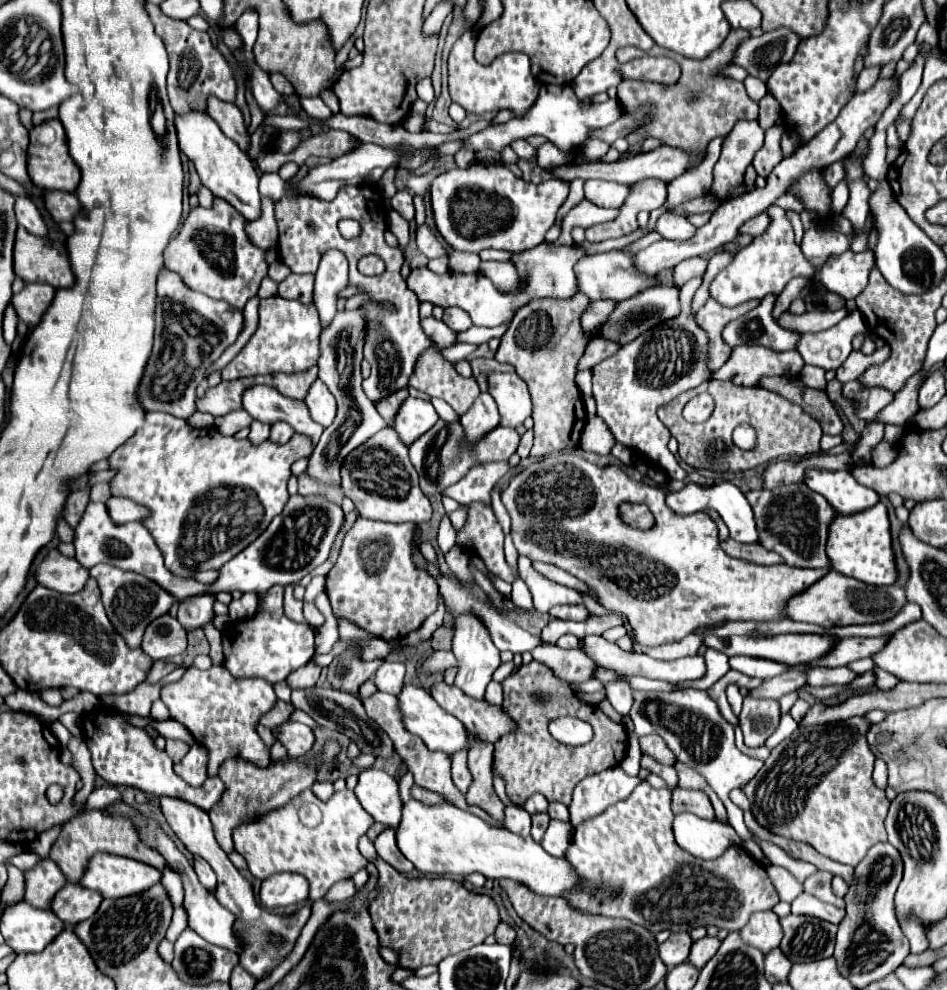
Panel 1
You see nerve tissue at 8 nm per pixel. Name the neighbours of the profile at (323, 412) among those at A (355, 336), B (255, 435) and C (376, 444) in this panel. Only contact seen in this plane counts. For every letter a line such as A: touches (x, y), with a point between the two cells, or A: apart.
A: touches (333, 398)
B: apart
C: apart

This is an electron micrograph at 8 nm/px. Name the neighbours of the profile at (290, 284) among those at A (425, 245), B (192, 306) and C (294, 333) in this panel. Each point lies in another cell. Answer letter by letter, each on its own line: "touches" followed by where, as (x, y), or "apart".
A: apart
B: apart
C: touches (294, 300)

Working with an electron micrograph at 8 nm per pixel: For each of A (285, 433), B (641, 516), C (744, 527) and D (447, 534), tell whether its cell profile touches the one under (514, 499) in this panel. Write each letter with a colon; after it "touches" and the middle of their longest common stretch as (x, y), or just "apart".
A: apart
B: touches (634, 526)
C: touches (678, 512)
D: apart

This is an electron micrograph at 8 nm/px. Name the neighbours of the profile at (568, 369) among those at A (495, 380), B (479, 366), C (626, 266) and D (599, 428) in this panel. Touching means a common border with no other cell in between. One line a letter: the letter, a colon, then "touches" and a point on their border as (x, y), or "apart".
A: touches (528, 391)
B: touches (505, 363)
C: touches (585, 295)
D: touches (584, 420)

